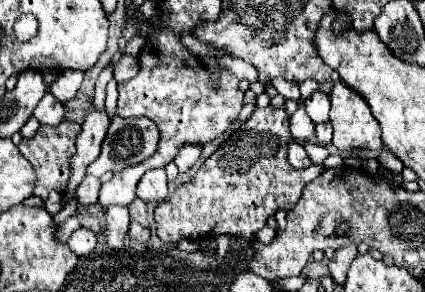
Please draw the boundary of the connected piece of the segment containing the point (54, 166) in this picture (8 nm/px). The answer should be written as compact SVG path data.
M61 122L57 126L39 126L37 134L33 138L23 138L19 144L21 154L31 162L31 166L35 168L37 174L37 182L35 182L35 196L39 198L47 198L51 190L57 192L65 192L67 190L67 180L69 180L69 158L71 154L75 154L75 138L79 132L79 124L77 122Z

